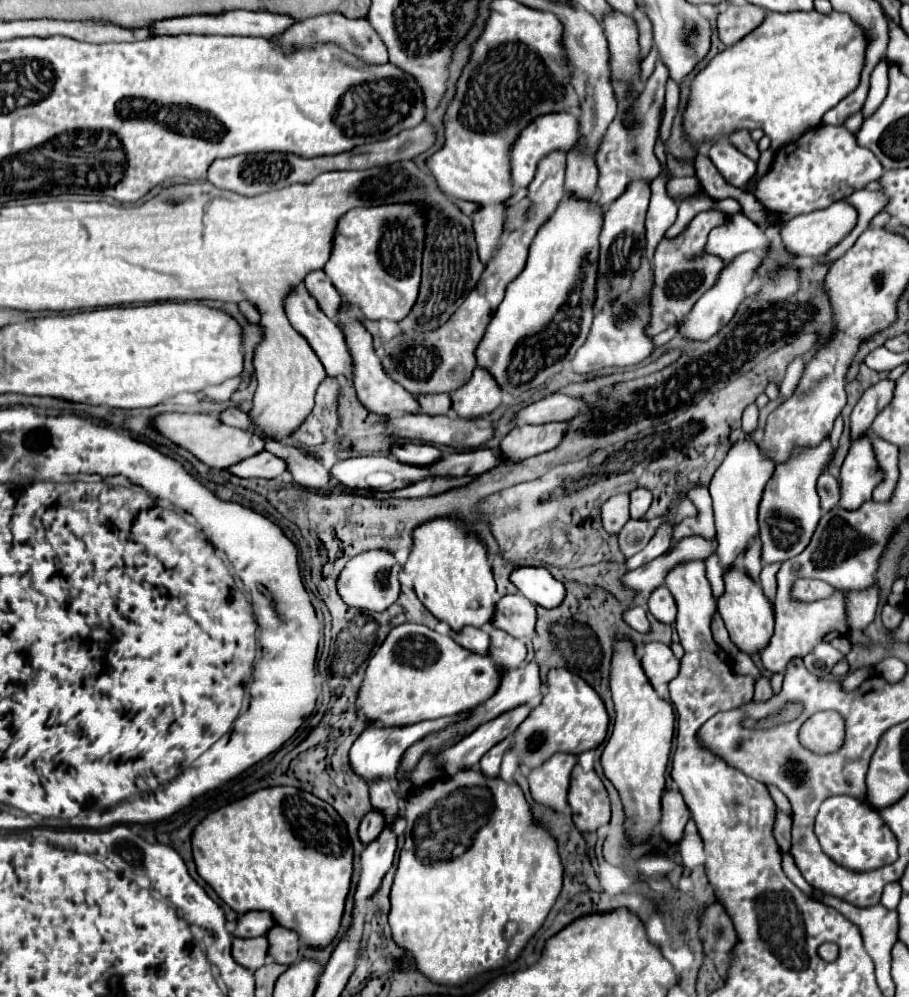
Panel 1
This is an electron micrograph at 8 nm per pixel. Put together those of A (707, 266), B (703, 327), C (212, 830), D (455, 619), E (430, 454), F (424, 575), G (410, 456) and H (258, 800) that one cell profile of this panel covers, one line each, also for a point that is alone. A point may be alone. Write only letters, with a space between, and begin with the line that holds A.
A
B
C H
D F
E G

